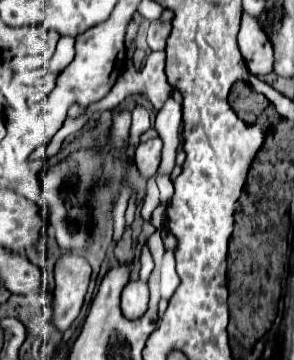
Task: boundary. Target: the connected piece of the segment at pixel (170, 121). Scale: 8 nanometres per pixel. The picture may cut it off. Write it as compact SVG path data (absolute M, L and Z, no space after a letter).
M170 94L170 98L158 110L156 122L154 122L154 128L158 130L158 134L164 142L162 162L160 162L160 168L158 168L160 174L170 174L172 168L174 168L176 148L178 148L178 142L180 142L180 126L182 126L182 106Z

